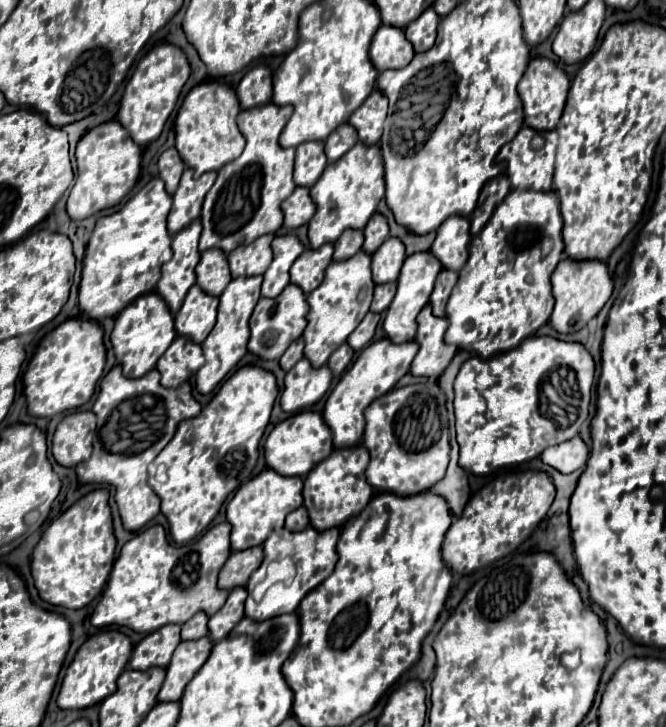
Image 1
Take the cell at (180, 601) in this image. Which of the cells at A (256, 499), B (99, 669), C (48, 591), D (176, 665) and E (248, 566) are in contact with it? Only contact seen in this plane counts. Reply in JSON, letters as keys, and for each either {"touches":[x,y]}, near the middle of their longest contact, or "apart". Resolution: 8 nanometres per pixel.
{"A":{"touches":[229,534]},"B":{"touches":[110,627]},"C":{"touches":[108,577]},"D":"apart","E":{"touches":[218,574]}}

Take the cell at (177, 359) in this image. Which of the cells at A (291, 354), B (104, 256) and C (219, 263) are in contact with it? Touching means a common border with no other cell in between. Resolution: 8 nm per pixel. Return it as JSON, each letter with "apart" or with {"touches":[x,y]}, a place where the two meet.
{"A":"apart","B":"apart","C":"apart"}

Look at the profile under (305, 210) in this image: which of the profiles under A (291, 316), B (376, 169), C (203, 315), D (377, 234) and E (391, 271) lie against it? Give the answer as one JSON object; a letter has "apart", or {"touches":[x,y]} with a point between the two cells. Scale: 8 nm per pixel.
{"A":"apart","B":{"touches":[314,203]},"C":"apart","D":"apart","E":"apart"}

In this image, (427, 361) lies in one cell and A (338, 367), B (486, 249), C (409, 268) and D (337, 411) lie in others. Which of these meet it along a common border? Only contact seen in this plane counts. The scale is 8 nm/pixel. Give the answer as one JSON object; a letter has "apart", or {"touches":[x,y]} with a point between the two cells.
{"A":"apart","B":{"touches":[445,333]},"C":{"touches":[416,319]},"D":{"touches":[416,353]}}

